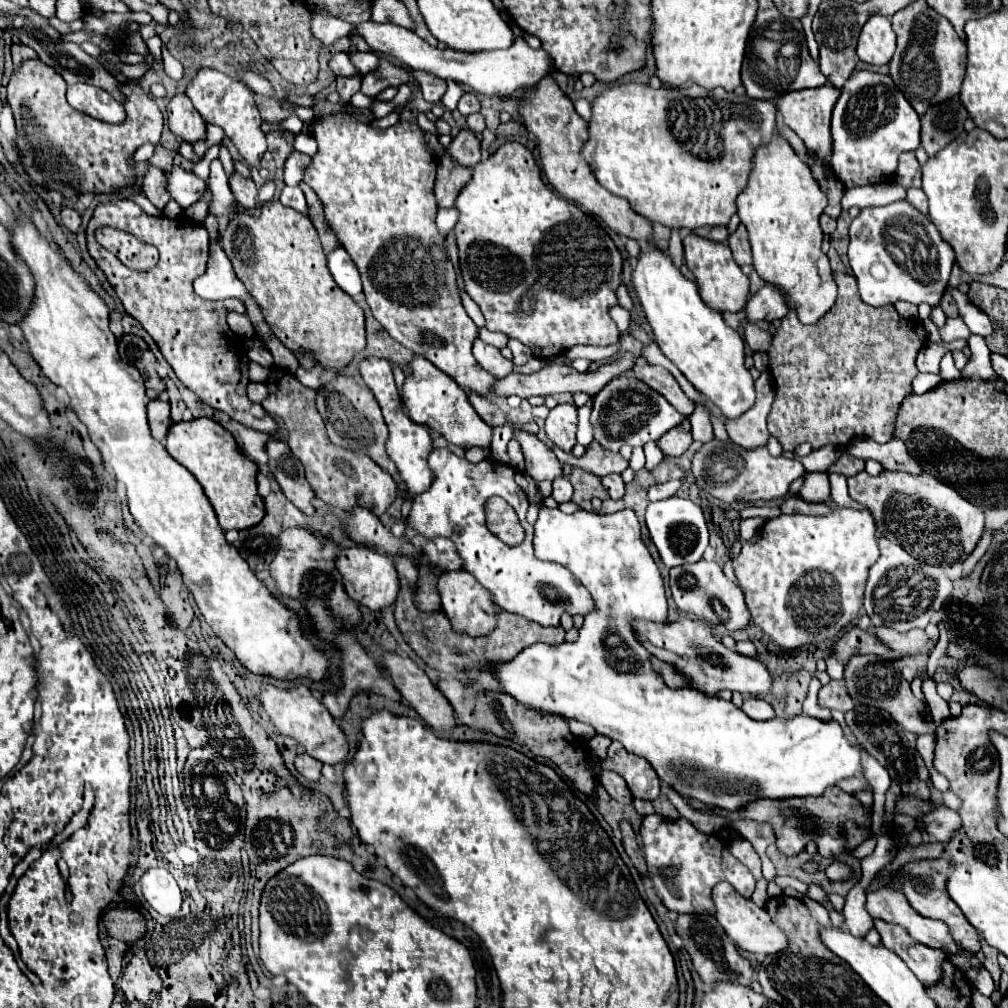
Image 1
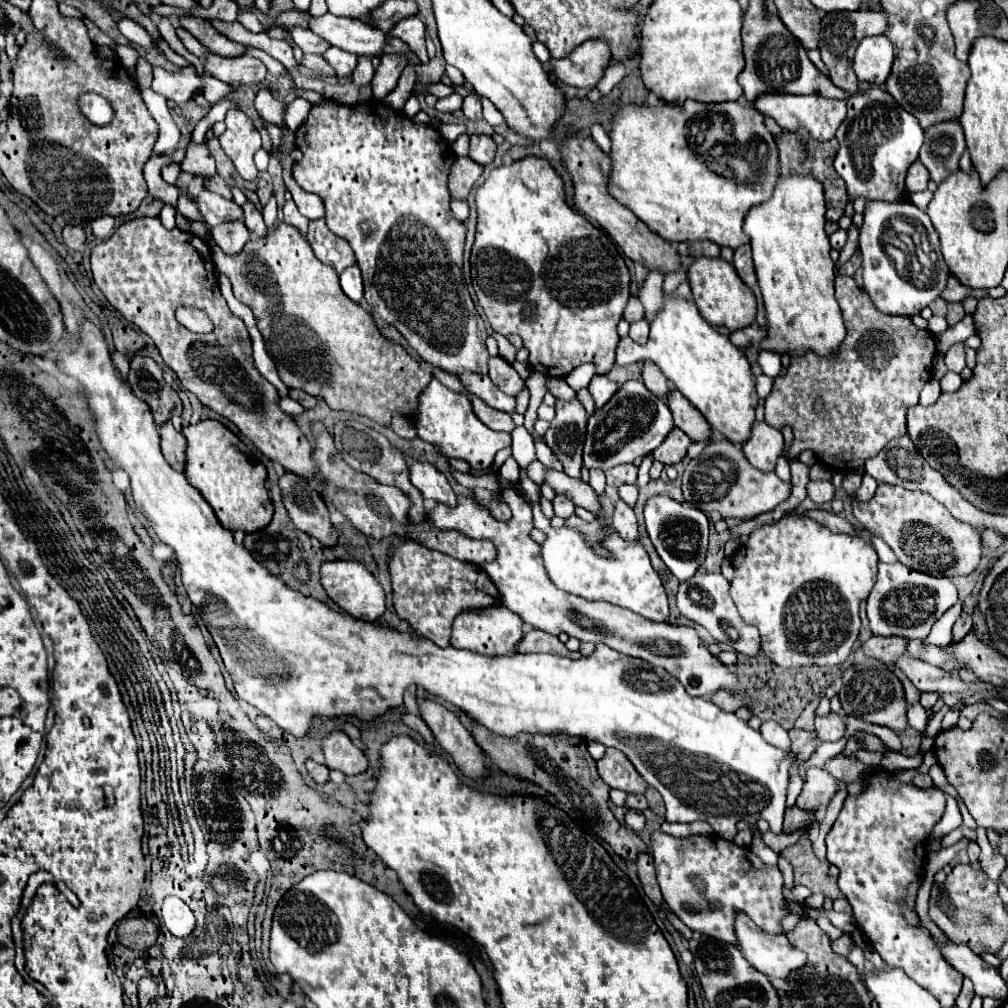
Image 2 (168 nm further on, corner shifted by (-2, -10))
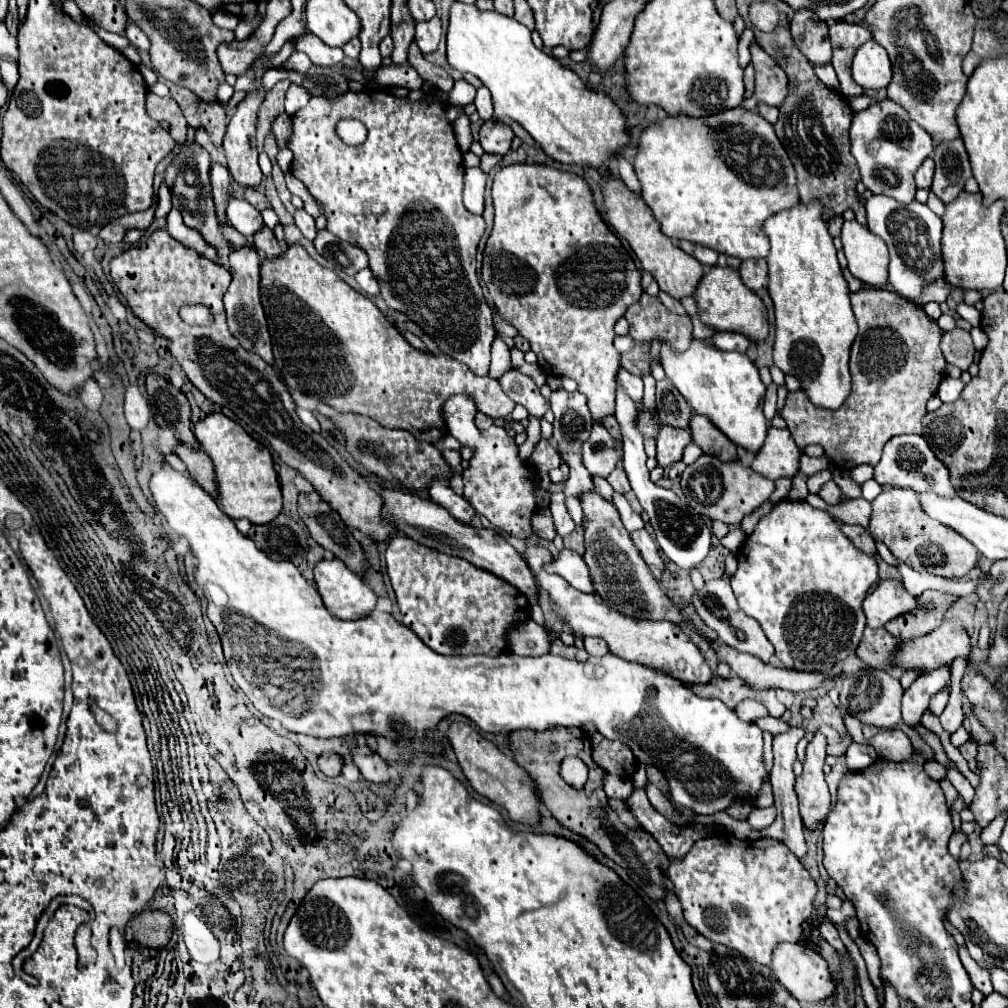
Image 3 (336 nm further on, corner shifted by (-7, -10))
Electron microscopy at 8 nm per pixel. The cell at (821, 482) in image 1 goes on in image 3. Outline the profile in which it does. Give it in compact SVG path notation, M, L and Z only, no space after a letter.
M829 480L829 482L823 484L823 488L819 490L819 496L821 496L827 504L837 504L837 502L839 502L839 496L841 496L841 488L839 488L833 480Z

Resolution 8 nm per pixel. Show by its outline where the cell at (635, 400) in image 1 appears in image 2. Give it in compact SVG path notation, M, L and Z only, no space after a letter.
M642 380L624 382L612 400L590 416L588 434L584 444L584 466L588 470L608 470L618 464L628 464L638 456L648 456L658 448L666 434L674 428L672 412L664 400L654 396Z

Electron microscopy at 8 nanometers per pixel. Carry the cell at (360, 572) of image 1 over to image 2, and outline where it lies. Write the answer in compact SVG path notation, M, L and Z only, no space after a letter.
M346 560L324 562L320 566L320 582L322 582L322 588L326 590L326 594L332 598L332 602L338 608L346 610L354 618L374 622L386 610L386 602L384 602L386 596L384 596L384 590L380 586L380 582L360 562L346 562Z

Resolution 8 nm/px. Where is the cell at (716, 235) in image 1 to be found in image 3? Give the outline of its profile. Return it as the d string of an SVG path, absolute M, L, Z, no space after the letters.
M679 242L679 248L685 250L687 254L691 254L691 256L695 256L701 264L707 264L707 266L715 266L717 264L717 252L707 248L707 246L693 244L693 242Z

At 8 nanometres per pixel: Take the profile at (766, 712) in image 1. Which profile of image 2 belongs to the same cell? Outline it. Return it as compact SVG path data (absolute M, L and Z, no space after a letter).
M766 720L766 722L762 722L760 734L764 736L764 740L768 744L772 744L772 746L784 750L784 752L790 750L790 736L788 736L788 732L780 724L776 724L772 720Z

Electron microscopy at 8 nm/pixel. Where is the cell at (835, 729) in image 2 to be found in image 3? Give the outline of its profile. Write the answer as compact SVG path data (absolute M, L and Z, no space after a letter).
M815 732L815 738L807 746L807 758L803 764L803 776L795 782L795 792L799 796L799 810L803 816L803 824L807 828L817 828L817 822L829 812L829 790L823 778L827 738L821 732Z

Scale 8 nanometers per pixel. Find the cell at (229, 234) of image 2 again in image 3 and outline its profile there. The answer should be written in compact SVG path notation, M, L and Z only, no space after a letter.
M241 246L229 254L229 266L233 280L223 298L227 310L227 326L233 336L241 342L241 346L245 346L245 350L259 354L265 362L275 366L271 354L271 336L267 332L267 320L259 300L259 254L253 246Z

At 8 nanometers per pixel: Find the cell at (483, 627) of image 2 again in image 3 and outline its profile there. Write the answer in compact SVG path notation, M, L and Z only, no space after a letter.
M523 620L509 628L507 650L517 656L541 656L549 652L549 636L535 620Z

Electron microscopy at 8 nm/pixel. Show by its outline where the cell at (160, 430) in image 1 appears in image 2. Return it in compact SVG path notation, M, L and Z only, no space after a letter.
M170 422L160 426L160 436L162 436L162 454L168 460L172 468L178 472L184 472L186 468L186 438L174 430Z

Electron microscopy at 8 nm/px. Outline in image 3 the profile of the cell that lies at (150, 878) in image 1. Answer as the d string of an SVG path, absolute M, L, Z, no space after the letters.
M187 912L181 920L181 936L189 948L189 954L197 962L213 962L219 958L219 942L207 928L207 924L193 912Z

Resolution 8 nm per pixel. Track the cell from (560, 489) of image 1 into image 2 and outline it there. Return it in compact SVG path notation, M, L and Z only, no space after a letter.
M556 494L554 500L552 500L552 506L554 506L554 514L560 516L560 518L564 518L564 520L574 514L574 504L572 504L572 500L568 500L566 496Z

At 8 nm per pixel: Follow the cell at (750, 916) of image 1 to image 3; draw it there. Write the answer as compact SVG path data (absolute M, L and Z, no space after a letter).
M789 942L777 944L771 956L771 970L775 978L801 1002L823 1002L835 990L827 962L815 950L803 944L789 944Z

